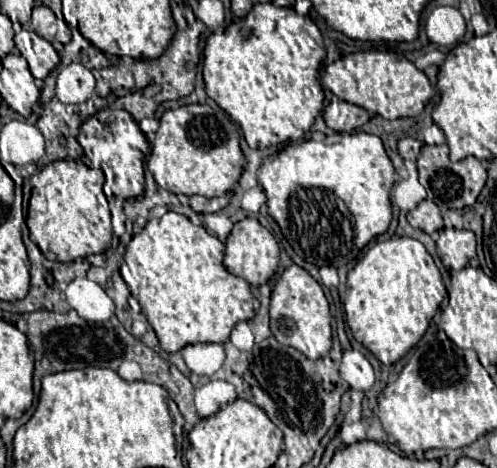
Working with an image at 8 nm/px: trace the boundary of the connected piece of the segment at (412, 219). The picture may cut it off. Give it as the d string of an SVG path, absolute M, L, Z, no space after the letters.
M426 199L426 201L418 203L418 207L408 213L408 223L412 227L422 229L424 233L432 235L438 229L442 229L442 215L440 215L440 209L436 207L436 203Z

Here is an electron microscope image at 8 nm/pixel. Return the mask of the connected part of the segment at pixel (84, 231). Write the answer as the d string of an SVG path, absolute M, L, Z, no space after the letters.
M60 159L32 175L26 225L30 239L50 261L74 261L90 253L108 249L114 235L108 200L103 192L104 174L86 167L82 161Z

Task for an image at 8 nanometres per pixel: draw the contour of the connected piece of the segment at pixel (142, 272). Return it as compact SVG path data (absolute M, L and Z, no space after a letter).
M168 211L158 219L150 219L126 247L121 276L128 283L130 293L138 299L142 313L156 331L160 347L166 353L174 353L190 343L226 343L236 323L250 321L256 315L250 283L238 275L232 275L224 267L222 259L224 245L218 237L210 235L202 225L194 225L186 215L174 211Z

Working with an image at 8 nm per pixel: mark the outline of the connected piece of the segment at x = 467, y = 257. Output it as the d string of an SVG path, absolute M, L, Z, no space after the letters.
M444 227L436 241L436 253L444 267L464 269L471 259L477 257L475 234L468 229Z

